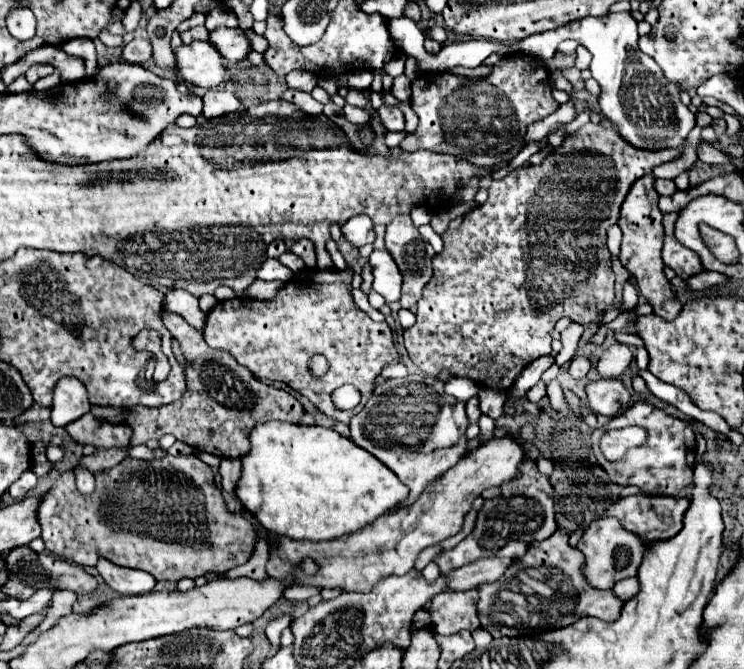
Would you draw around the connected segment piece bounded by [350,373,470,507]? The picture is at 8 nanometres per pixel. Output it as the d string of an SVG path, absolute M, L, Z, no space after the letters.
M410 373L402 379L388 379L374 389L366 407L350 419L350 439L378 457L410 487L408 499L400 505L406 507L418 499L432 479L466 455L468 425L466 403L444 393L442 381L430 379L426 383L422 373Z

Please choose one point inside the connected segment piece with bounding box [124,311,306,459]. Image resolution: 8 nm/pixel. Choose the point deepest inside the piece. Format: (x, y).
(224, 401)

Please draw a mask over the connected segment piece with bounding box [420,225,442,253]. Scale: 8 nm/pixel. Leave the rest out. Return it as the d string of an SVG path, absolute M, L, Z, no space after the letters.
M424 225L424 227L420 227L420 235L434 247L434 251L436 253L440 253L442 251L442 237L430 227L430 225Z

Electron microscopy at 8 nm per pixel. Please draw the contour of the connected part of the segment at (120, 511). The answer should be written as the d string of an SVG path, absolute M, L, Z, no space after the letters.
M166 455L164 459L154 461L138 461L126 457L116 467L96 475L96 489L92 495L78 493L74 485L74 473L66 471L44 495L38 509L38 521L46 549L62 559L94 567L98 557L106 557L116 565L142 569L156 581L174 583L184 577L196 579L208 571L224 573L246 563L250 553L254 551L256 541L254 527L246 519L240 519L240 515L228 511L222 491L214 483L212 469L196 455Z

